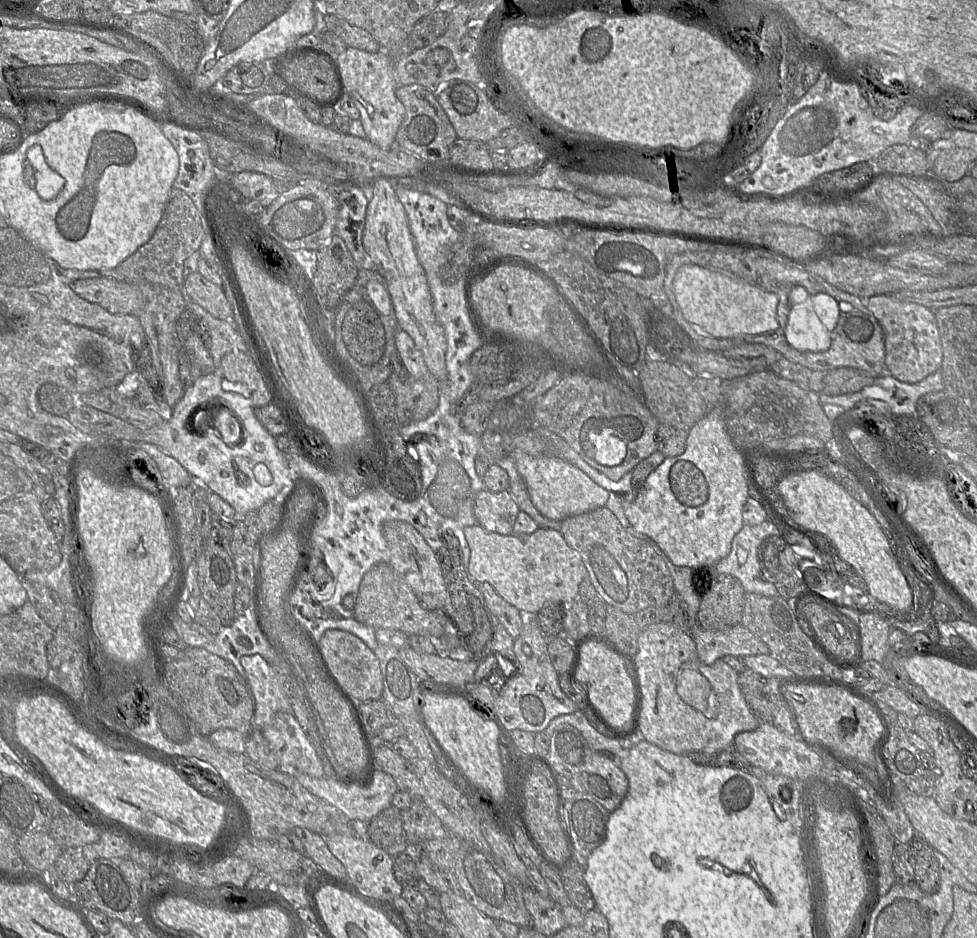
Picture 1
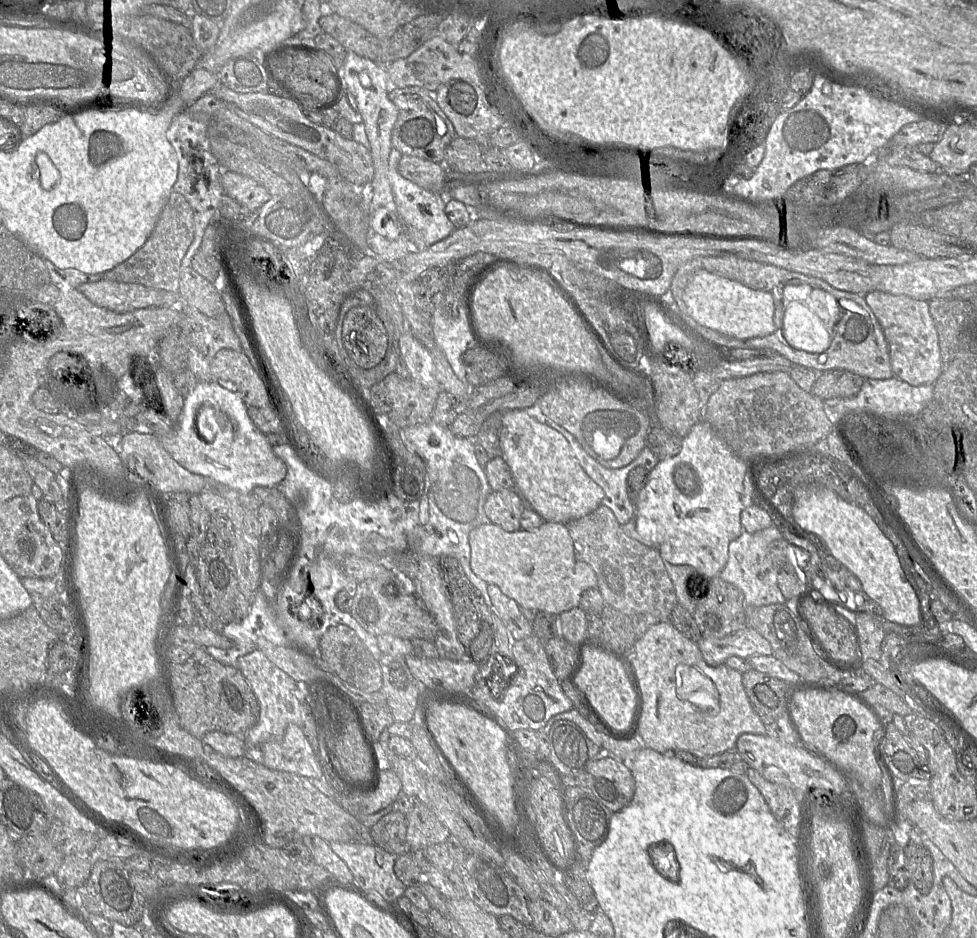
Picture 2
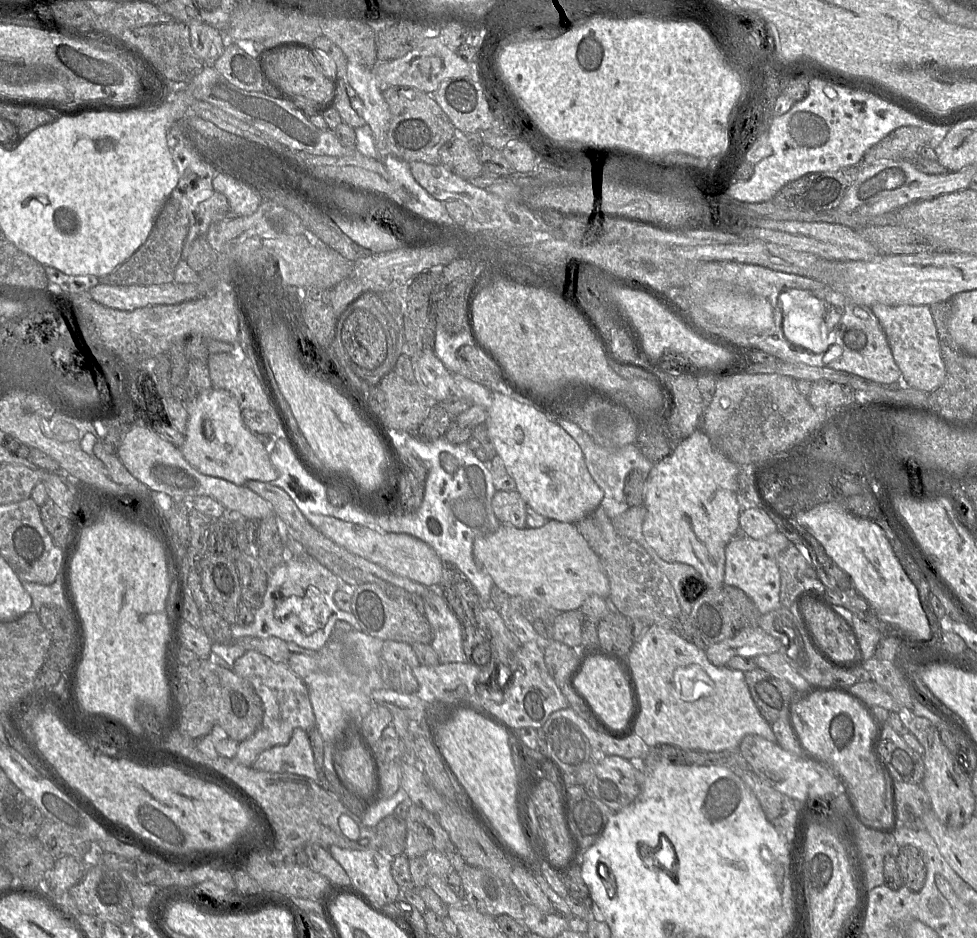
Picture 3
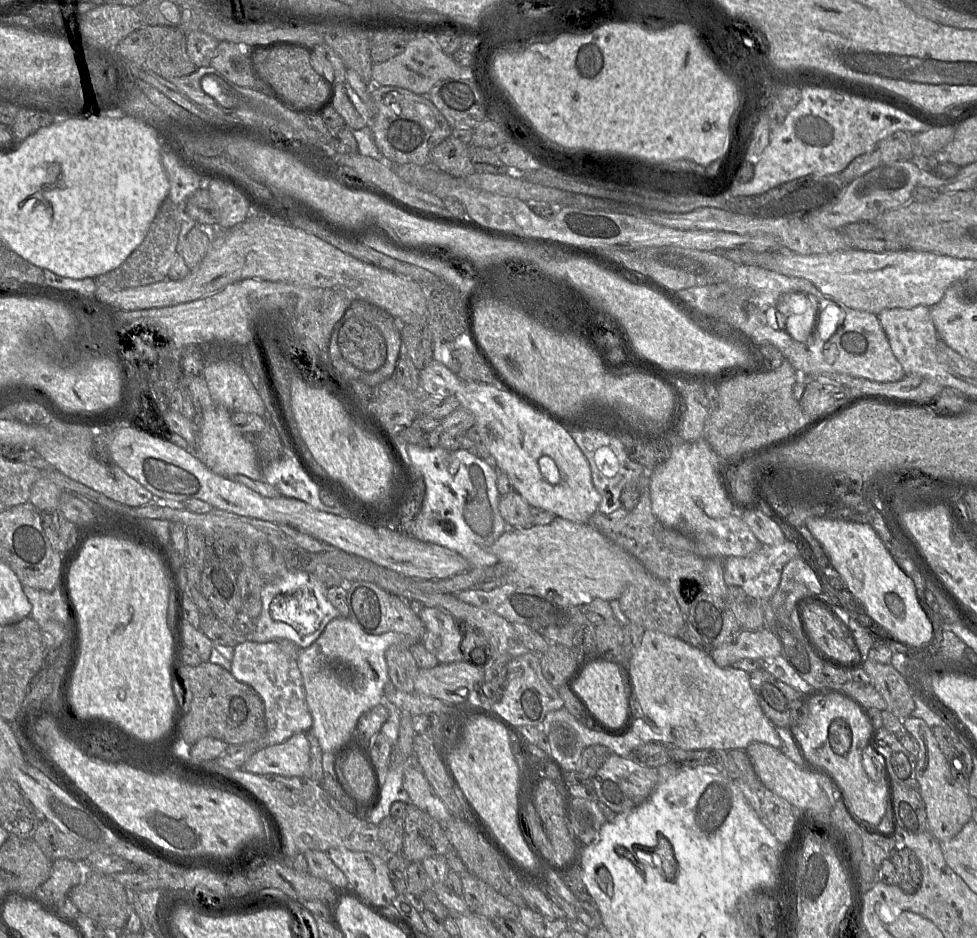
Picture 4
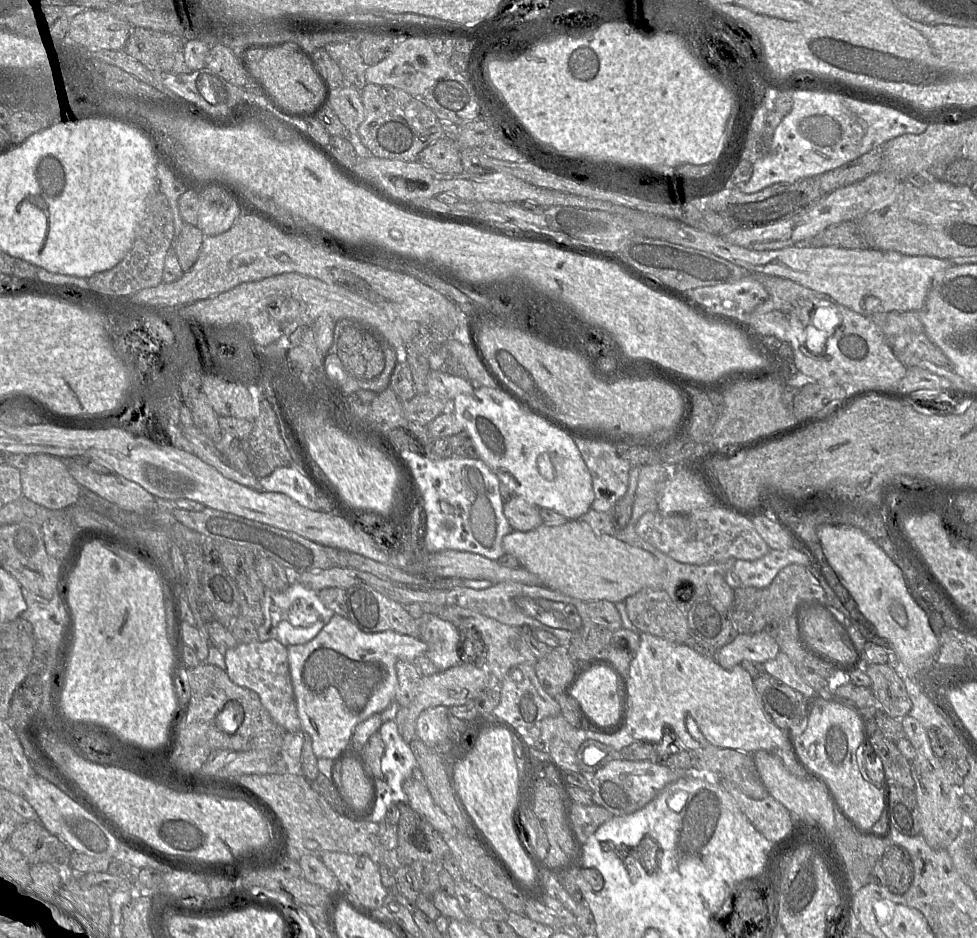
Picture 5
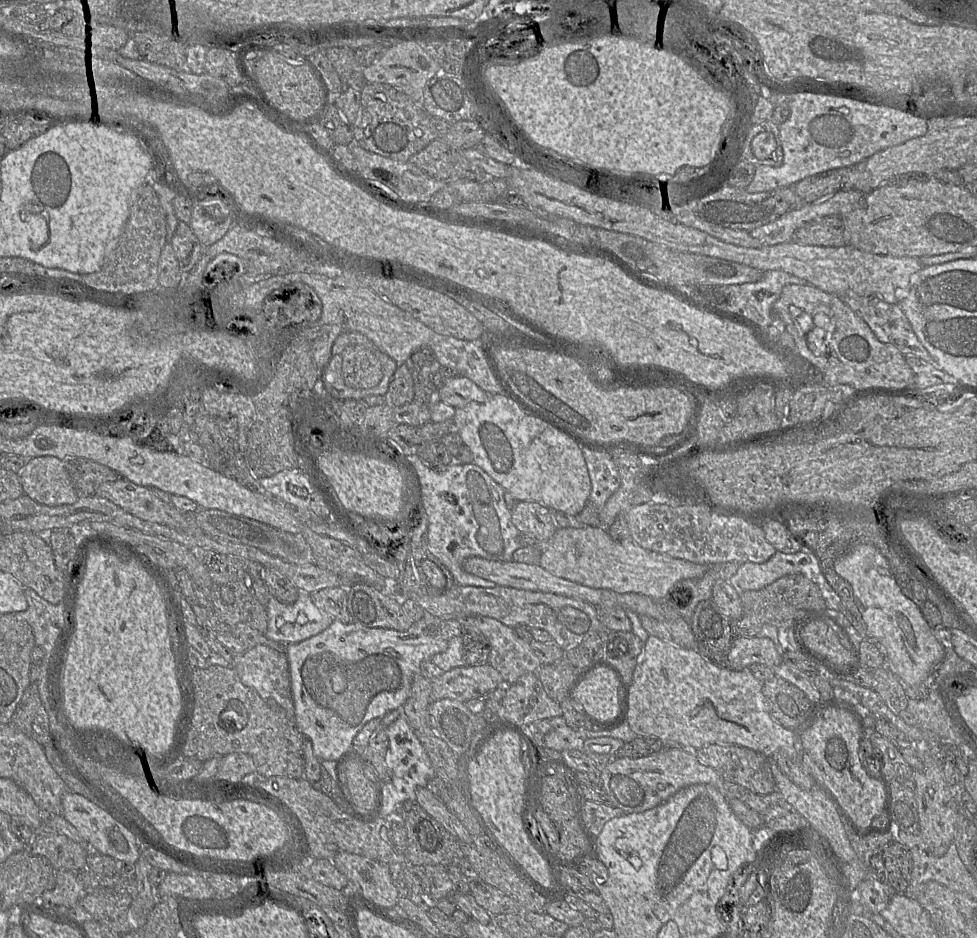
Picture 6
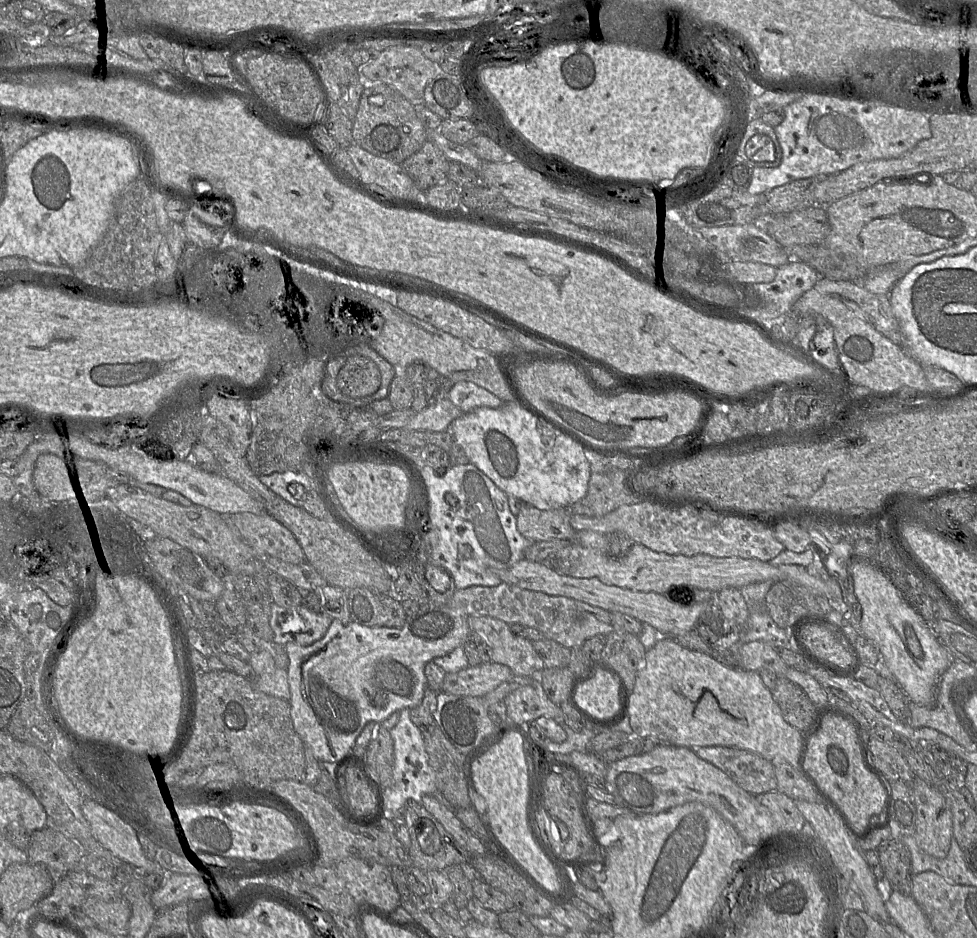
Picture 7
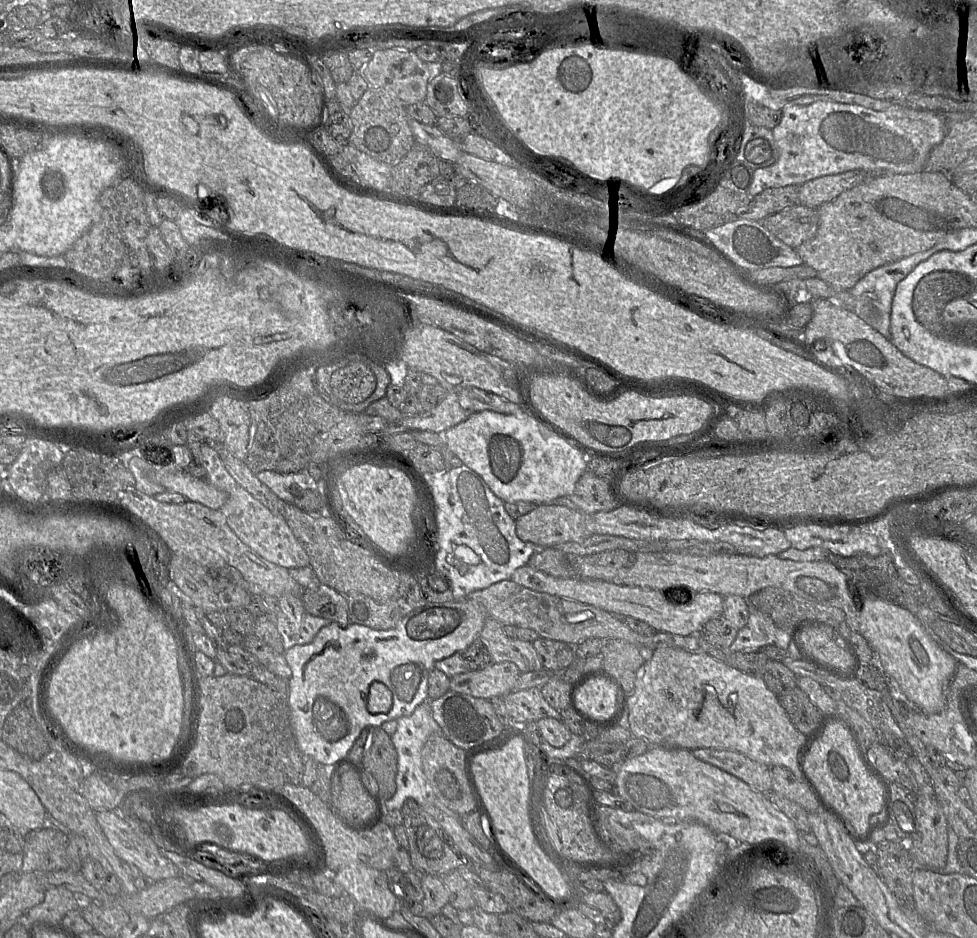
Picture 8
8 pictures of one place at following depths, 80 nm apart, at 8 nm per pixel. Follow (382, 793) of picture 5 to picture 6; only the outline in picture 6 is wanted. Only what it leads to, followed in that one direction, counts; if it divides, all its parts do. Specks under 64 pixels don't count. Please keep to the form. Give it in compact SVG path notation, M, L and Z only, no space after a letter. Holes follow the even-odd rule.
M400 716L386 727L389 746L385 757L388 767L389 782L381 782L383 793L382 818L386 818L394 807L402 802L415 802L417 787L427 787L435 776L430 758L404 716Z

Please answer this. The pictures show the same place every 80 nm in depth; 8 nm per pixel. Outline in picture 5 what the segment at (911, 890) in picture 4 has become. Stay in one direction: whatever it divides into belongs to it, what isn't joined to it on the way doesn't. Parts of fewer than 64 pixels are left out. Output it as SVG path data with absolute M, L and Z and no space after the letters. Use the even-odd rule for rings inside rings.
M891 845L881 857L883 869L888 878L888 887L898 895L904 894L914 877L914 867L906 849Z

